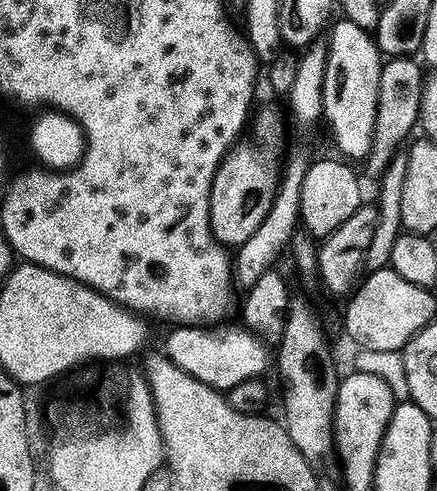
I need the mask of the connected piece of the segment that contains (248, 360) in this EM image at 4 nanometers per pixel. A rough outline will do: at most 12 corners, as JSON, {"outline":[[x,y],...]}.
{"outline":[[237,324],[178,325],[167,359],[219,391],[262,377],[267,346]]}

